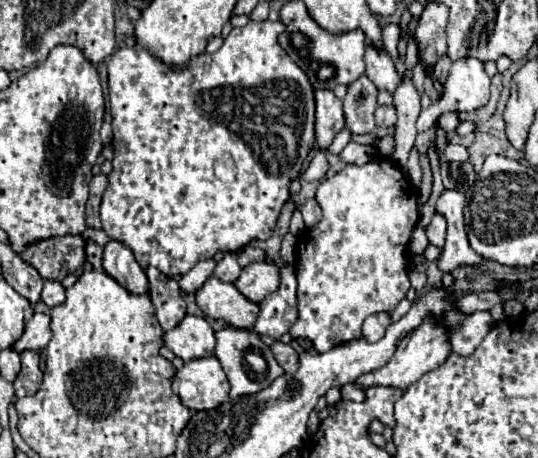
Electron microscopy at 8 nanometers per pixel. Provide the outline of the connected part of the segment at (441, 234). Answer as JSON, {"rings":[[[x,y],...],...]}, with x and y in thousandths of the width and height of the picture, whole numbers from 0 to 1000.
{"rings":[[[809,463],[809,472],[801,476],[801,485],[794,493],[794,520],[812,541],[823,541],[823,533],[827,533],[827,476],[816,463]]]}

